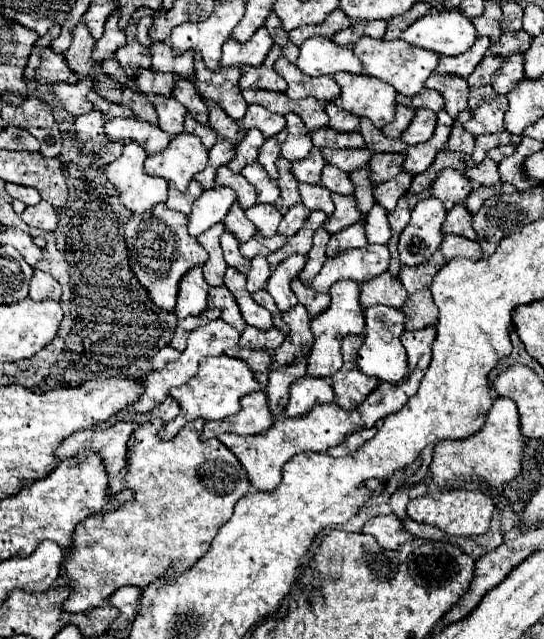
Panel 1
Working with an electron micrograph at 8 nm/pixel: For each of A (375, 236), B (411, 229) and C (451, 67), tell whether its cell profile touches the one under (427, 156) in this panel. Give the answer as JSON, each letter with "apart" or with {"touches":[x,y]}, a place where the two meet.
{"A":"apart","B":"apart","C":"apart"}

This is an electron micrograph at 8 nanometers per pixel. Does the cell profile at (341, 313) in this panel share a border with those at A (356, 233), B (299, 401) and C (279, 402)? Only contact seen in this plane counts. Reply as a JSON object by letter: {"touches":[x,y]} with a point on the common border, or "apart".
{"A":"apart","B":{"touches":[317,377]},"C":{"touches":[306,365]}}

